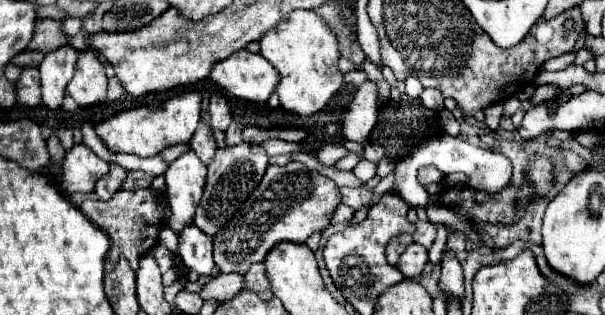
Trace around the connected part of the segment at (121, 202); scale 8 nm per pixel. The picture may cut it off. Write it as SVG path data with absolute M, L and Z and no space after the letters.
M152 188L134 190L134 192L120 190L108 202L102 202L102 200L86 200L86 202L82 202L80 210L84 212L84 216L94 226L98 226L100 230L104 230L104 234L112 242L112 246L110 246L112 250L108 250L108 262L106 262L106 268L104 268L106 274L114 270L114 266L116 266L116 262L118 262L120 256L126 256L126 260L130 262L132 270L136 270L140 256L148 254L158 244L158 232L166 224L166 218L164 218L164 210L166 210L164 194L154 192Z

